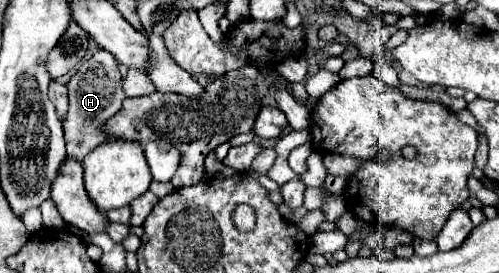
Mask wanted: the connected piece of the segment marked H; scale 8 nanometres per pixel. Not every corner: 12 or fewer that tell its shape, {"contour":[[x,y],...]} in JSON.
{"contour":[[100,49],[68,81],[66,153],[110,139],[126,99],[118,61]]}

